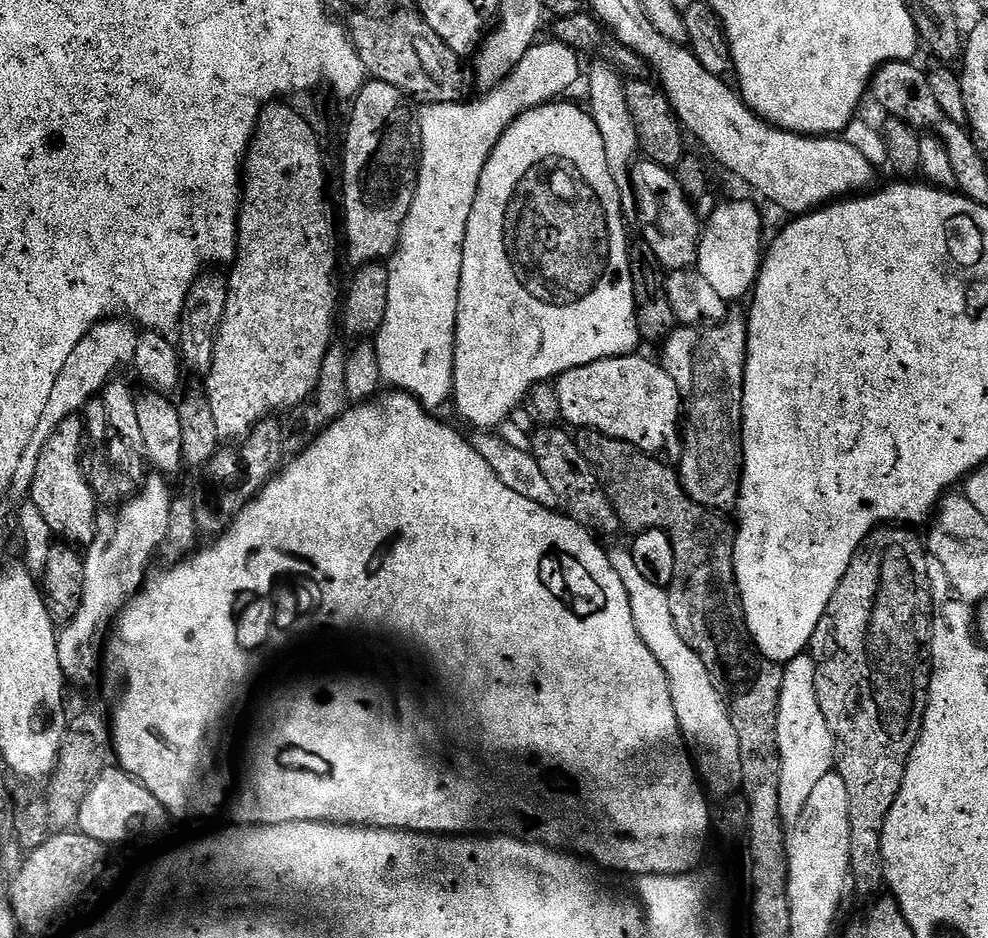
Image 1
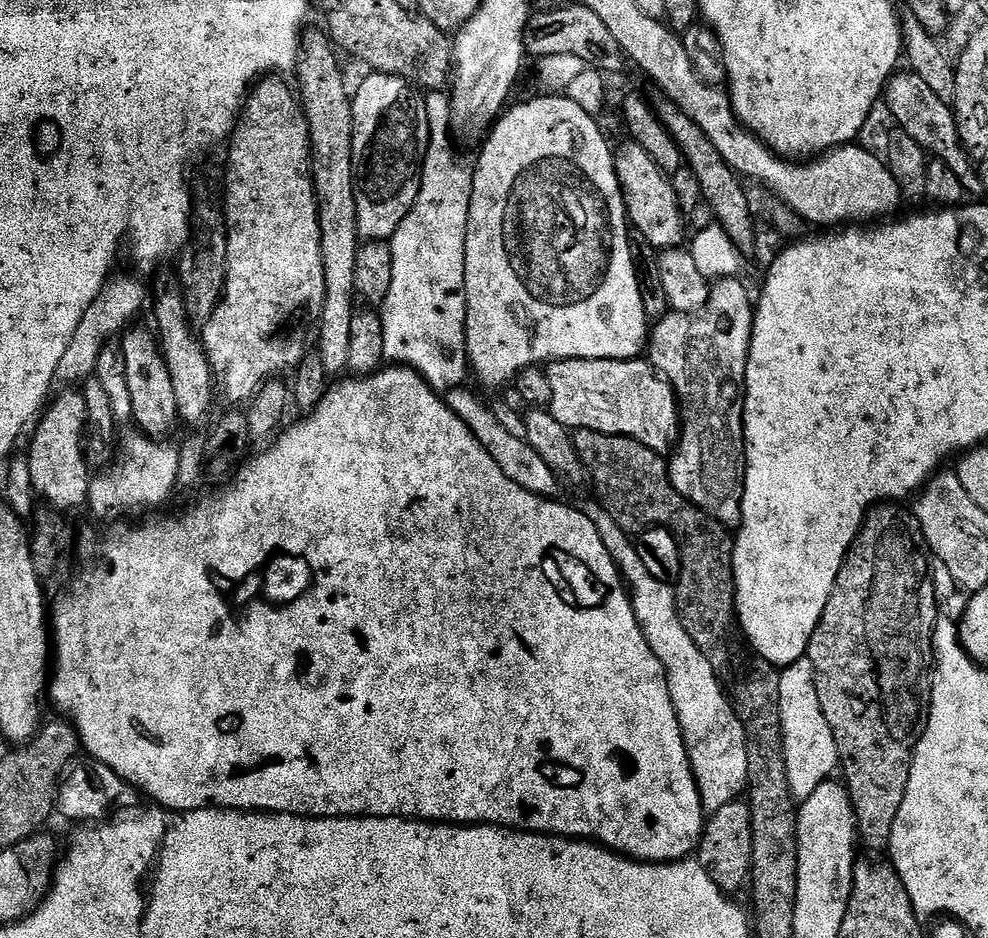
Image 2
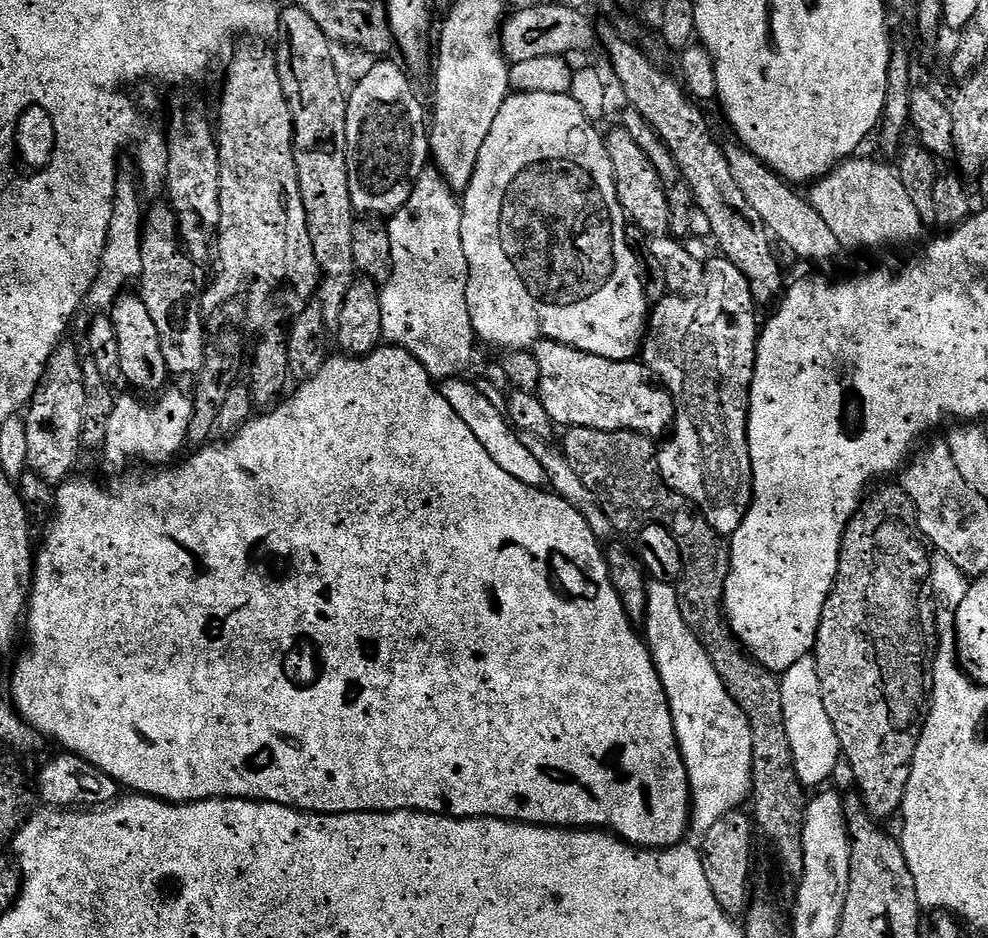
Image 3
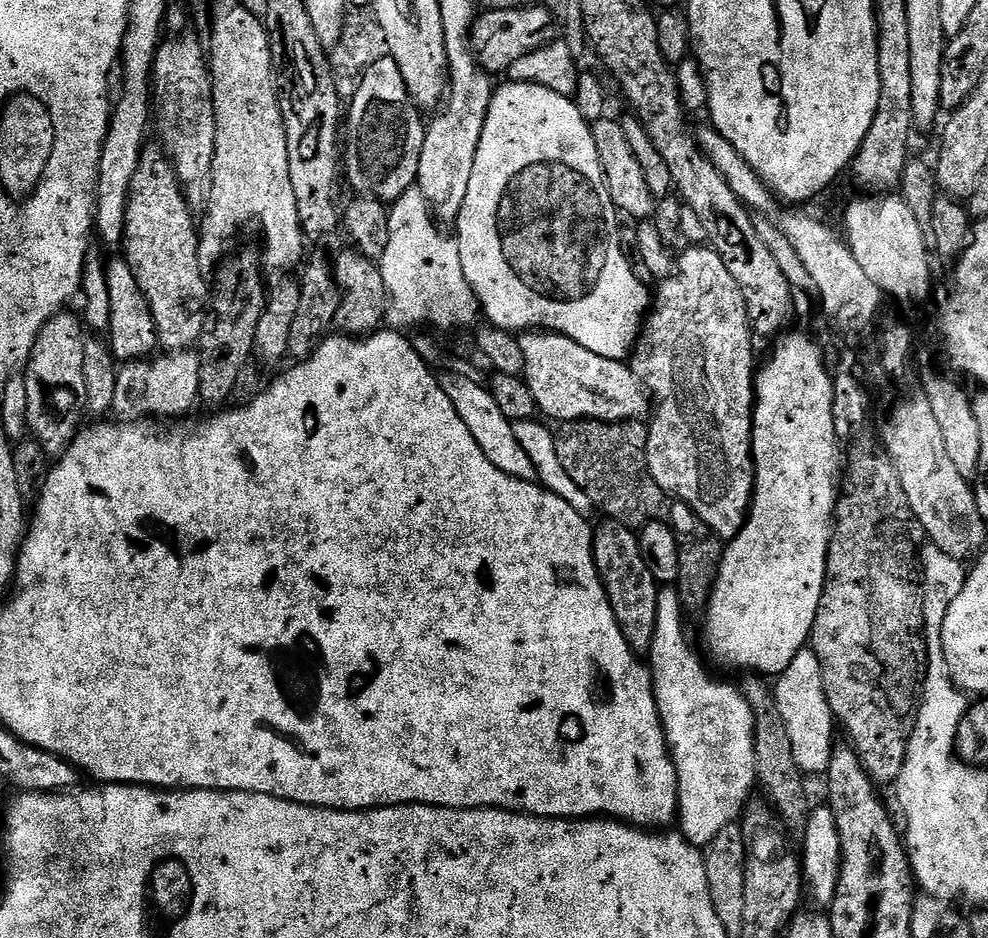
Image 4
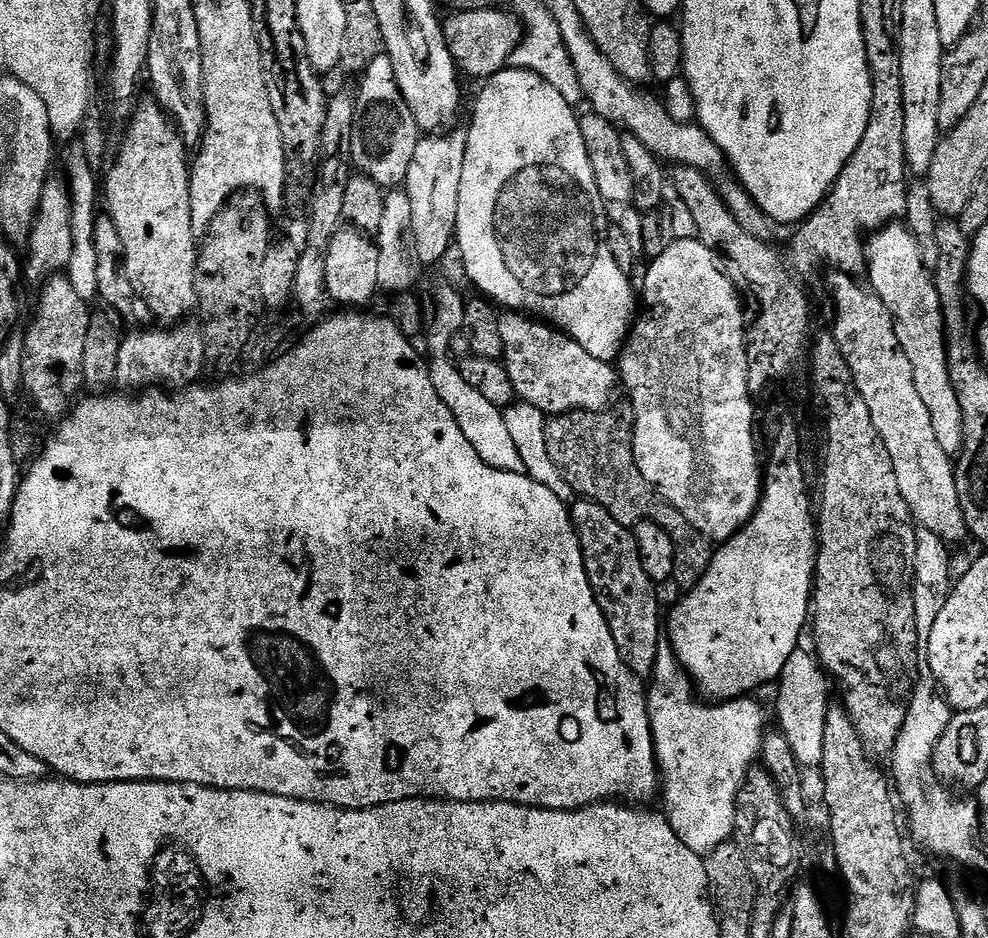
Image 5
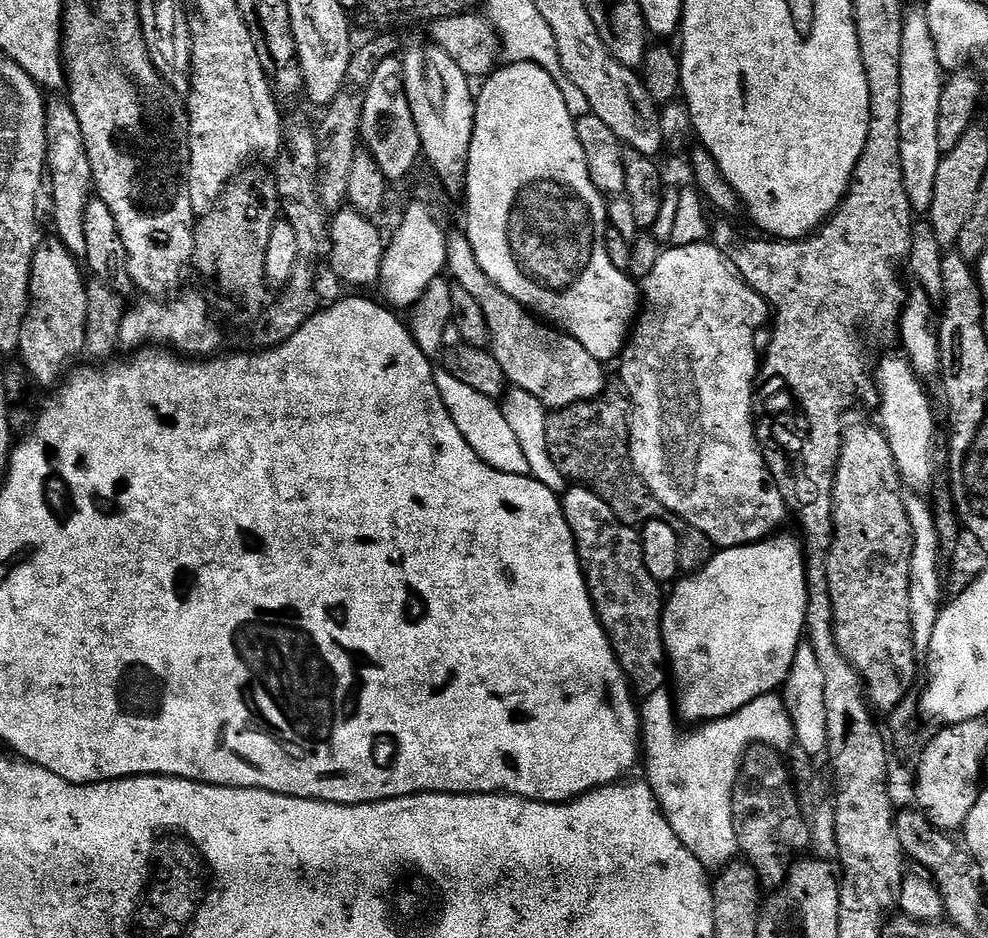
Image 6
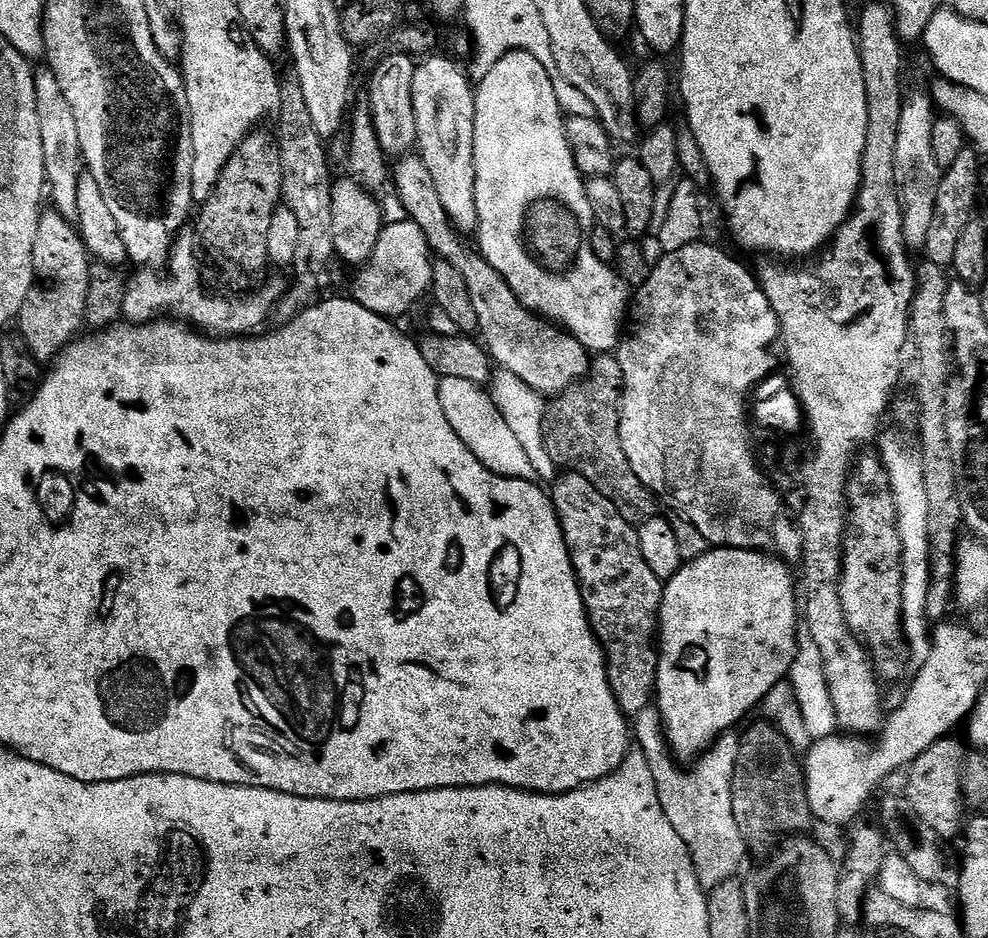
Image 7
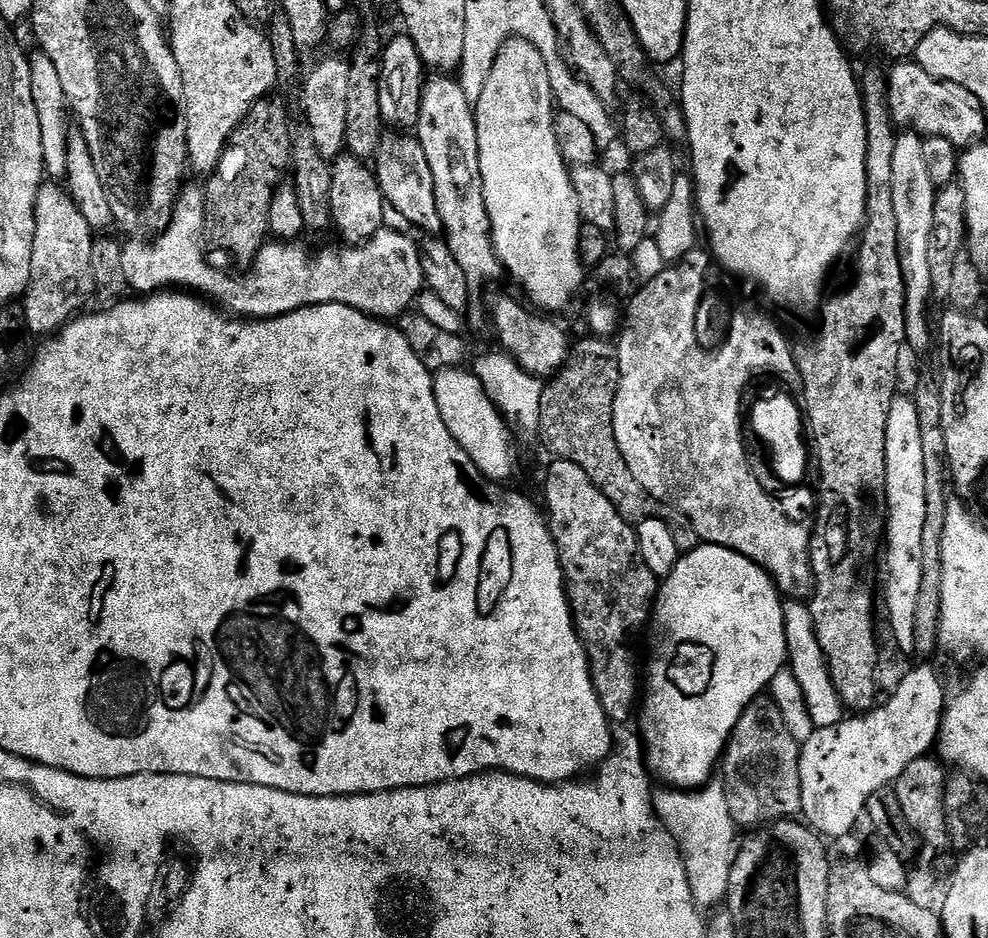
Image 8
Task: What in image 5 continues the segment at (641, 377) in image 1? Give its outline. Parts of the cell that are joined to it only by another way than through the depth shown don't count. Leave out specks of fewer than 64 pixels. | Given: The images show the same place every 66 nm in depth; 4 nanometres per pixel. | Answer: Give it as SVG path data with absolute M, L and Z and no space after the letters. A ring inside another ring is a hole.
M505 311L499 317L503 363L523 403L538 406L549 417L564 412L603 412L616 396L618 372L611 363L594 358L571 336L527 314Z

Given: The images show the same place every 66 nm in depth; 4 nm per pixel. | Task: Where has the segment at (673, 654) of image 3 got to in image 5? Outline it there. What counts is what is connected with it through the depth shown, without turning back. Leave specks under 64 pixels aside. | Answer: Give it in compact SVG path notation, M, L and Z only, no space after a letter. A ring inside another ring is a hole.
M668 650L661 651L656 660L650 683L646 695L656 762L660 766L663 811L674 834L678 834L690 850L707 857L733 839L736 803L744 779L757 763L764 746L764 708L752 700L756 698L723 702L705 702L698 698L692 677Z

